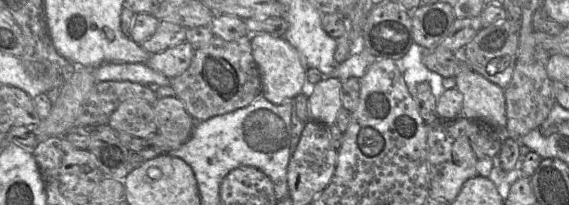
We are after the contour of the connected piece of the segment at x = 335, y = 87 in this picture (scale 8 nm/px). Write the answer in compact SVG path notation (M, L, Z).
M326 77L313 85L309 97L311 119L329 128L336 125L339 110L343 107L341 100L342 81L337 77Z

